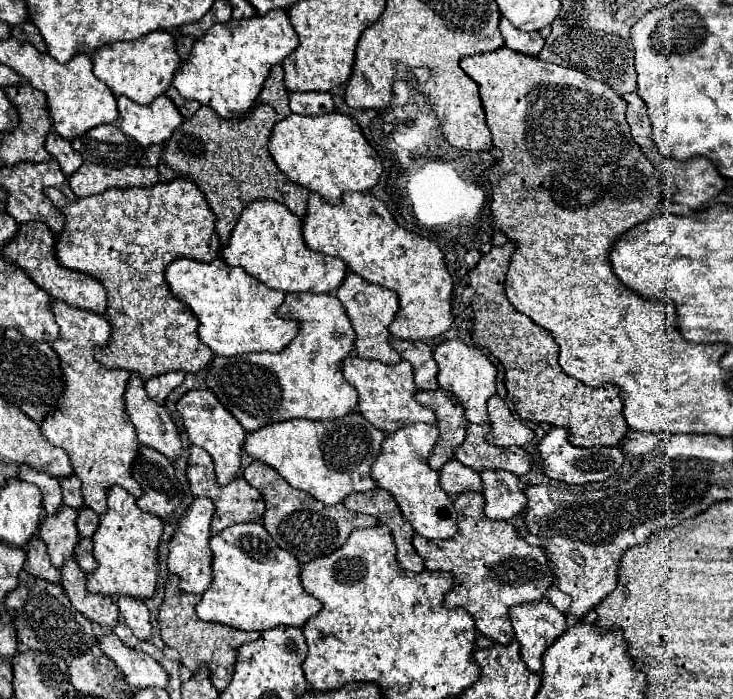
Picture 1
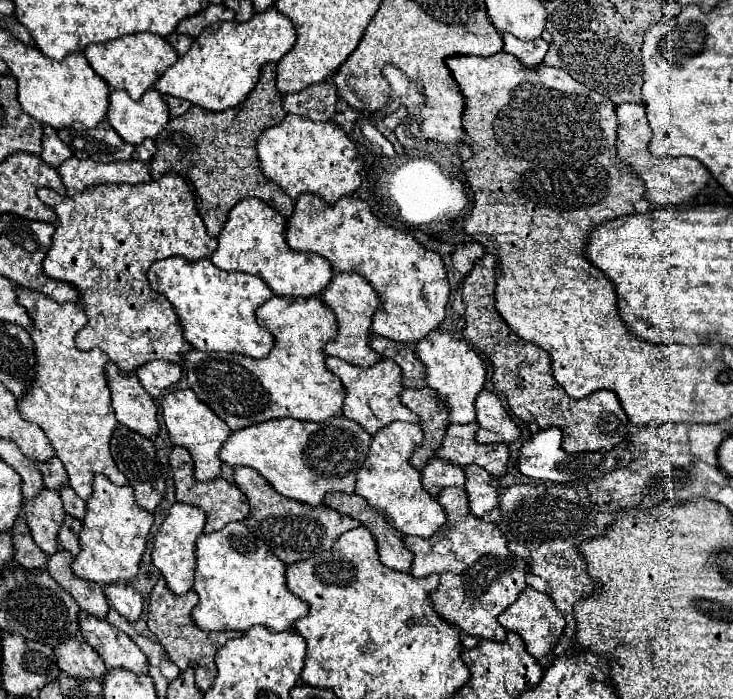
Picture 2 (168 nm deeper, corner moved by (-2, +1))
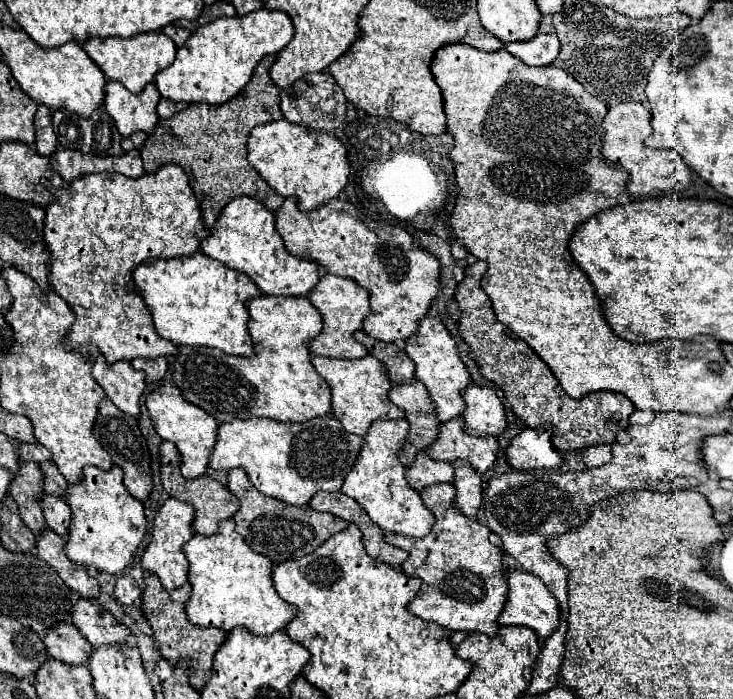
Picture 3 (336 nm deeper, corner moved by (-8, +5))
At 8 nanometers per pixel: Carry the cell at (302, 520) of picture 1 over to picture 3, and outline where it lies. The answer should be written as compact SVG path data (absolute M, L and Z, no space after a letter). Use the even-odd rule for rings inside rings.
M231 469L227 477L227 491L233 493L239 499L239 509L231 517L235 521L235 531L247 541L247 545L265 557L269 557L275 565L283 563L287 559L299 559L309 553L313 553L323 541L327 541L331 535L343 531L349 523L333 517L331 513L319 513L311 507L291 507L283 501L277 501L273 497L261 495L253 489L247 473L243 469Z

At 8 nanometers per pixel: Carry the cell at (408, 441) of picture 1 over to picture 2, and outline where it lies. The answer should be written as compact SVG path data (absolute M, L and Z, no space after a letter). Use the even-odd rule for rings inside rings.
M391 423L381 433L375 433L371 439L369 455L363 469L357 473L357 495L365 497L371 507L375 507L387 523L399 529L405 535L433 537L437 529L445 523L445 509L439 501L431 497L421 485L421 471L409 465L409 459L417 445L421 445L423 433L419 423Z

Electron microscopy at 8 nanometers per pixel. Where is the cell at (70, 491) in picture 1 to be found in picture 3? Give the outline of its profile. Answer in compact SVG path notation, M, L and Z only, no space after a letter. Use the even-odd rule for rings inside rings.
M19 443L17 453L19 453L21 461L35 461L35 463L51 461L51 453L47 449L43 449L41 443Z

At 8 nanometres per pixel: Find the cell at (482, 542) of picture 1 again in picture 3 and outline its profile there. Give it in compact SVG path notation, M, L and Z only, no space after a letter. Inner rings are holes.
M451 483L429 485L421 491L423 505L427 505L427 509L435 515L435 523L429 535L415 539L387 533L385 541L409 553L401 569L407 577L421 579L421 587L415 599L407 605L409 613L437 623L441 629L465 633L479 631L495 637L499 633L497 617L507 601L507 581L503 577L507 567L501 561L501 547L489 543L487 535L491 535L491 531L485 525L455 511L451 505L453 497L455 489Z

